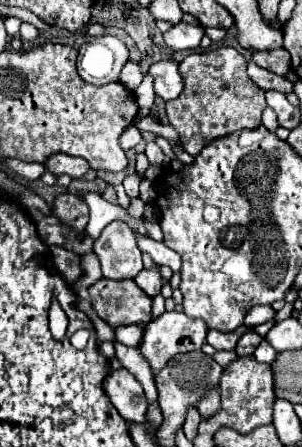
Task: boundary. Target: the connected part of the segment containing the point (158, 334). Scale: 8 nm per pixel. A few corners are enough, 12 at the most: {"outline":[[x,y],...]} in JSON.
{"outline":[[163,312],[143,330],[139,352],[153,374],[177,354],[201,350],[207,324]]}

